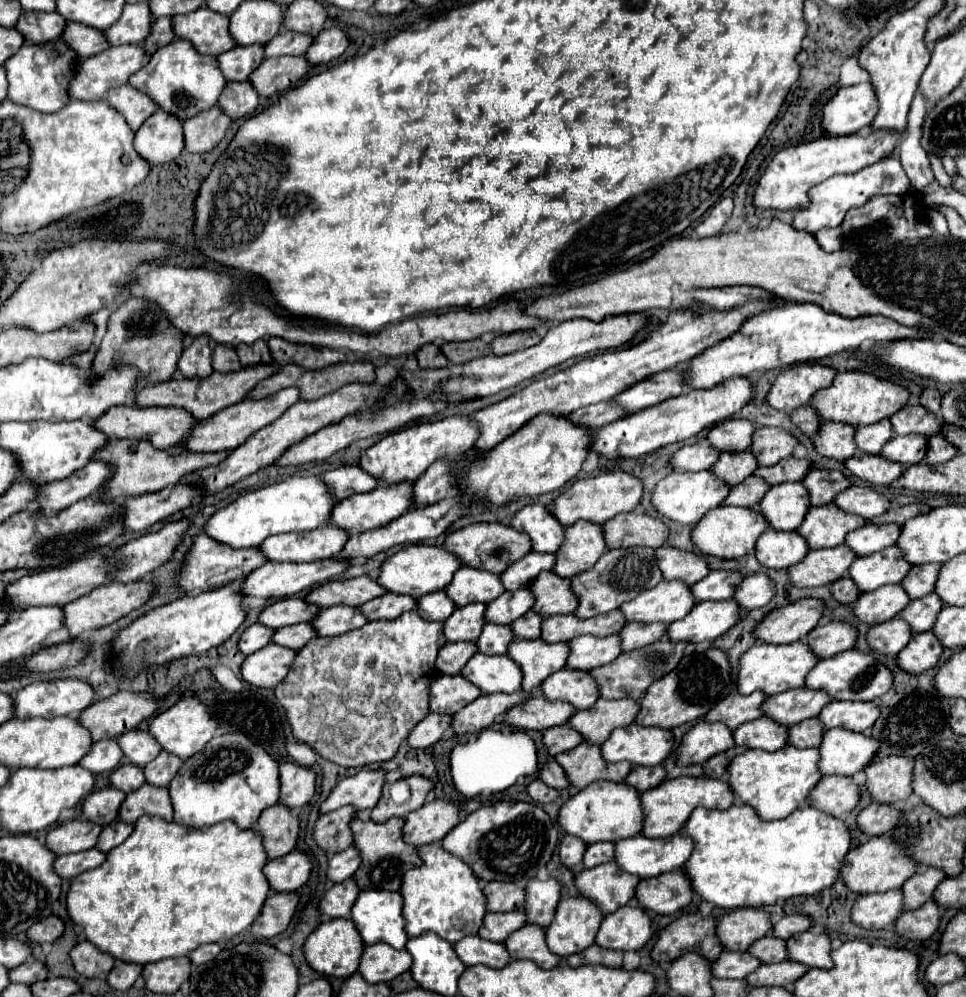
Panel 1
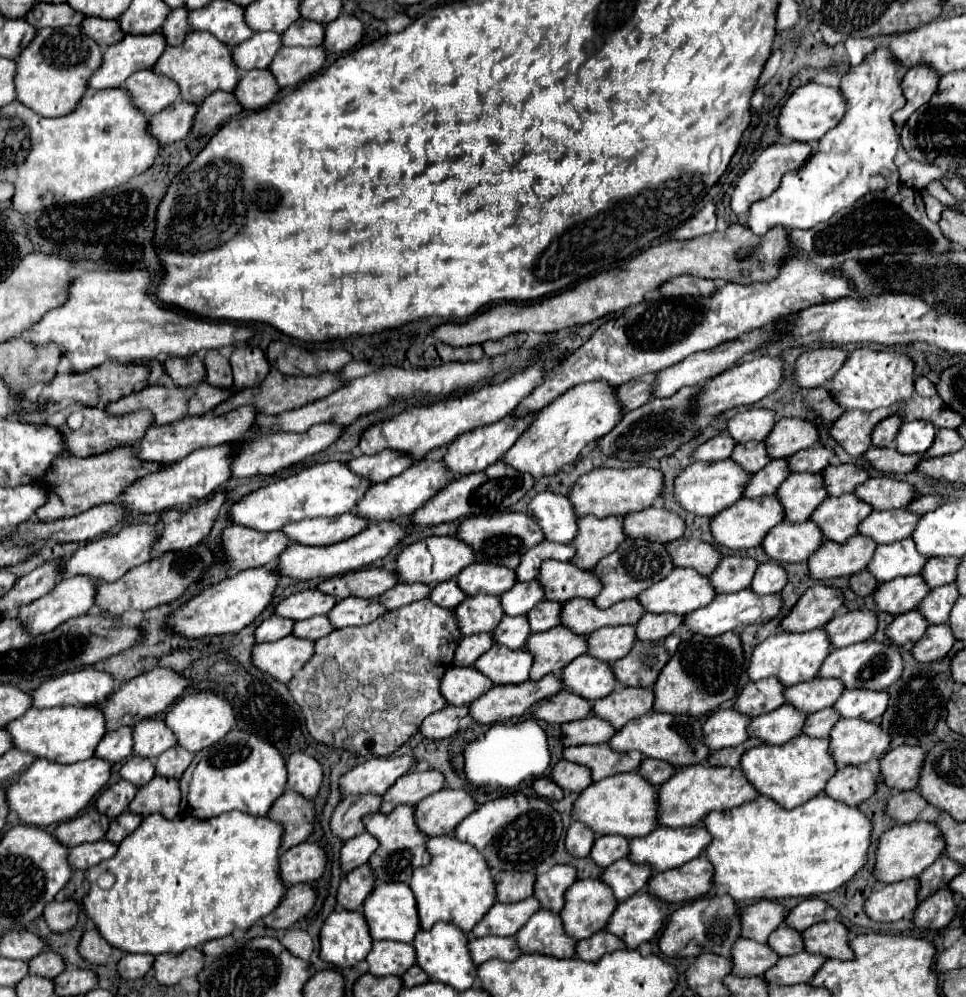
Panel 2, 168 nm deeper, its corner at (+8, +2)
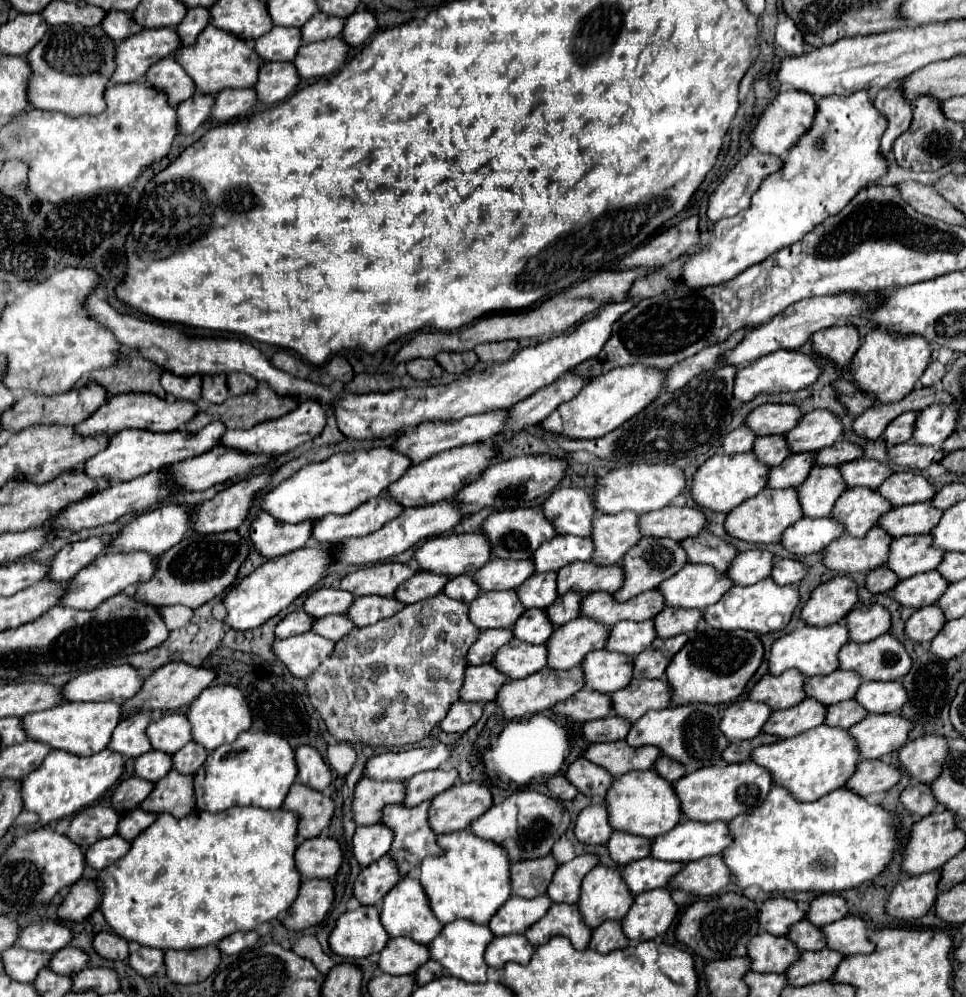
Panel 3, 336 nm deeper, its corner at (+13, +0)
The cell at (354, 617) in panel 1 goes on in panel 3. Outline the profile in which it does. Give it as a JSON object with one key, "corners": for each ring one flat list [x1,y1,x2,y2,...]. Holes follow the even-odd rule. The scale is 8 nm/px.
{"corners":[[361,596,353,602,353,606,349,608,347,616,357,624,357,626,369,626,375,624,383,618,389,618,393,614,397,614,399,610,403,610,405,604,397,602,397,598,393,596]]}

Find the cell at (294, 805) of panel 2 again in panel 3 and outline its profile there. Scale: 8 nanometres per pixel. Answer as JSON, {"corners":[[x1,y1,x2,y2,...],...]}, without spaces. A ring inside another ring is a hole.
{"corners":[[295,782,283,802,283,808,301,816,299,842,303,842,307,838,321,836,329,828,335,812,335,802,331,796]]}

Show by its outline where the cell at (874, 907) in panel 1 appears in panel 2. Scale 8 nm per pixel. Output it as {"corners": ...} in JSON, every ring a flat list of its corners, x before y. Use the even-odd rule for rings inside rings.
{"corners":[[902,880,894,884,886,884,884,888,874,890,866,902,864,912,876,922,896,922,902,918,910,918,914,908,918,906,918,880]]}

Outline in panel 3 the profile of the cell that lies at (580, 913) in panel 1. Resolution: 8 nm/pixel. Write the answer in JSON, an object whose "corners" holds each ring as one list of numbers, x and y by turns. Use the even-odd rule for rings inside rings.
{"corners":[[597,866,583,880,579,910,587,926,597,928,607,920,623,920,633,898,625,882,621,882,619,870]]}

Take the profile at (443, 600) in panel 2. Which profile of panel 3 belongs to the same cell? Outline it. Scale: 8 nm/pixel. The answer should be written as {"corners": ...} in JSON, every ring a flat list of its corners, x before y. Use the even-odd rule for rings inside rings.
{"corners":[[461,574,461,576,455,576,447,582,445,590,443,590,449,598,455,598,455,600,463,600,463,602,473,602,481,588,477,586,477,582,473,580,473,576,469,574]]}

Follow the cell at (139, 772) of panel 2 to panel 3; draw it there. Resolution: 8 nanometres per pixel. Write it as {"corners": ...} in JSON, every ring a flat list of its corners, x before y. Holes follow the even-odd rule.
{"corners":[[149,750,147,754,135,760,135,774,149,782,161,780,171,768,173,768,173,756,161,750]]}

